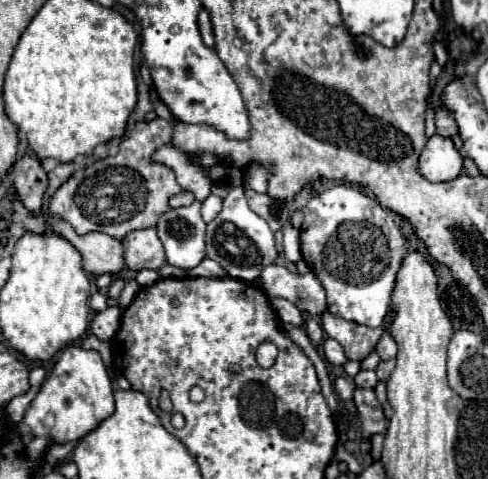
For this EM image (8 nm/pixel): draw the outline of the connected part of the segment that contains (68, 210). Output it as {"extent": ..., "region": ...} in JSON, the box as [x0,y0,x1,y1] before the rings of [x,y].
{"extent":[49,118,185,240],"region":[[[153,118],[149,122],[137,122],[133,126],[133,130],[129,132],[129,136],[123,138],[119,152],[115,156],[107,156],[83,170],[73,172],[69,176],[69,180],[59,186],[59,190],[49,200],[49,216],[69,222],[79,236],[85,236],[89,232],[103,232],[117,240],[123,240],[133,230],[157,226],[157,218],[161,218],[169,210],[169,200],[173,196],[185,192],[177,184],[177,176],[171,168],[167,168],[165,164],[153,162],[155,150],[169,144],[171,140],[173,140],[173,126],[167,120]]]}

